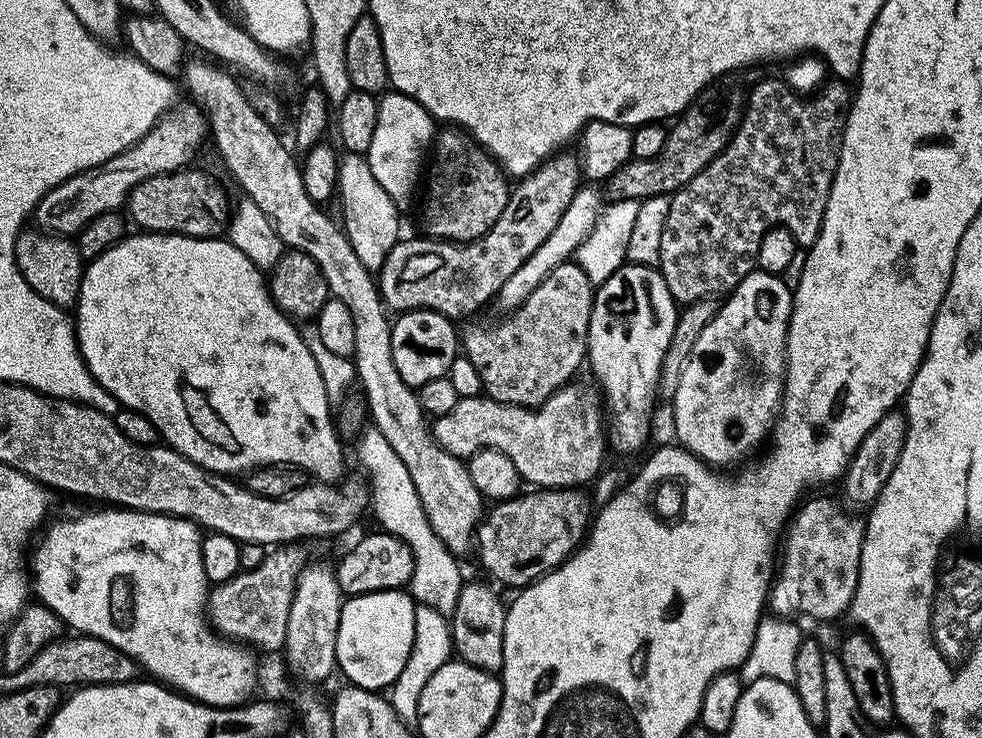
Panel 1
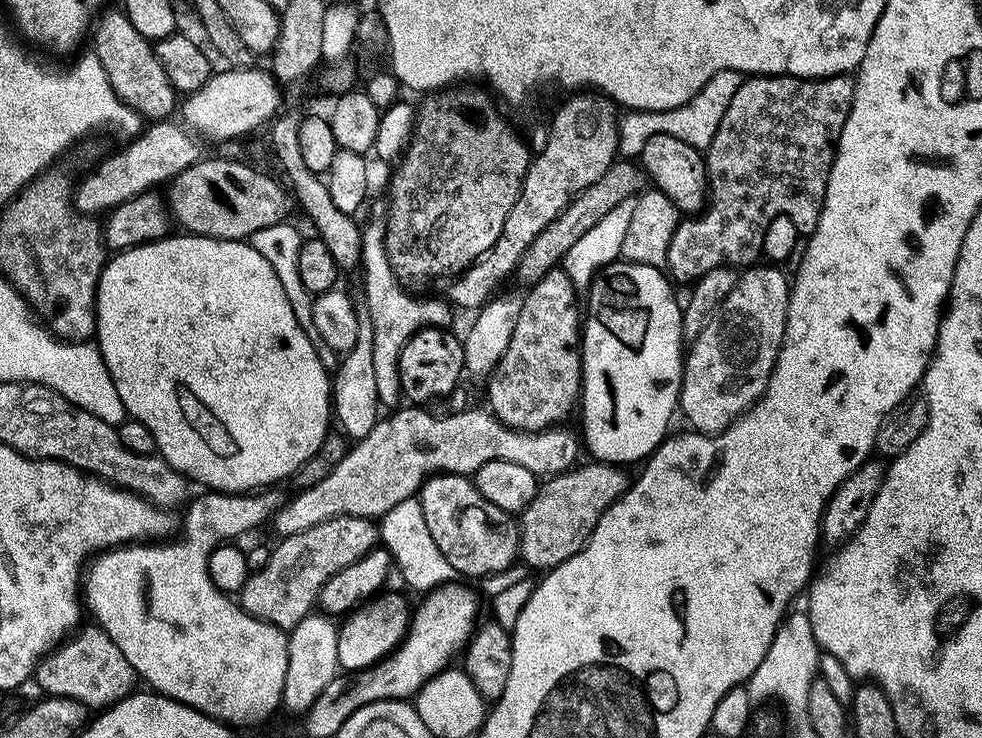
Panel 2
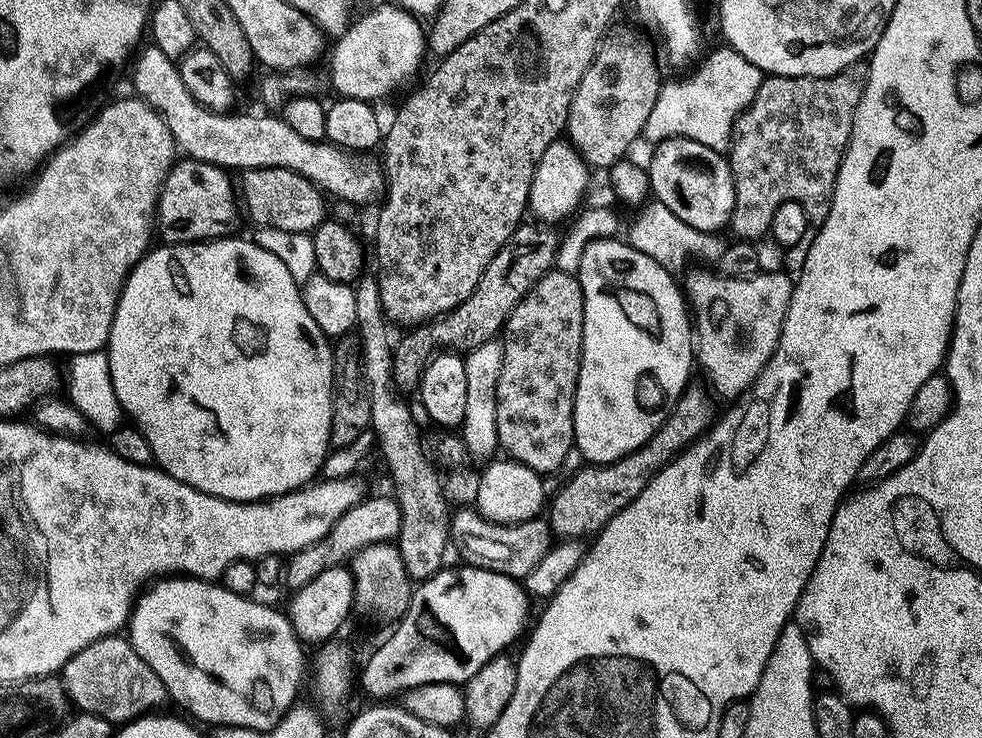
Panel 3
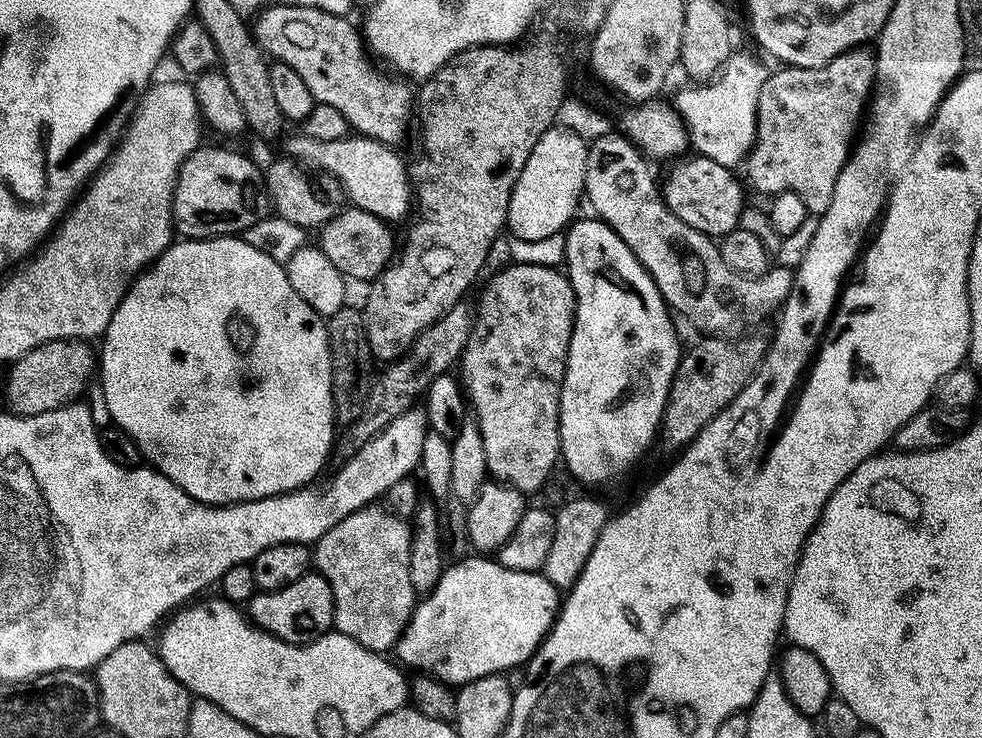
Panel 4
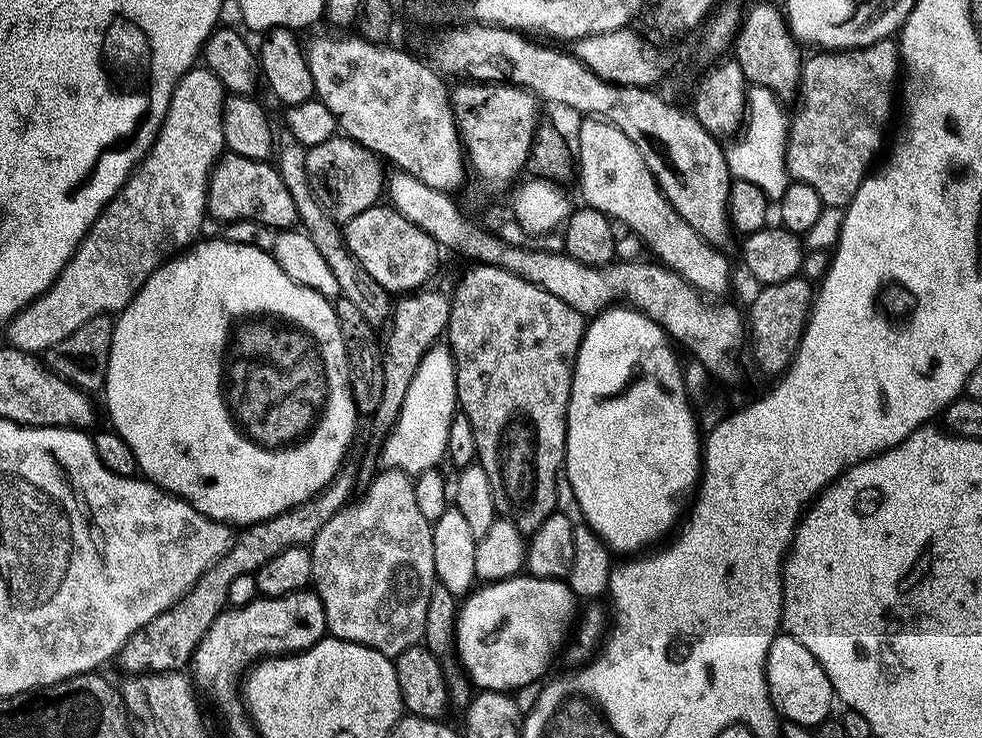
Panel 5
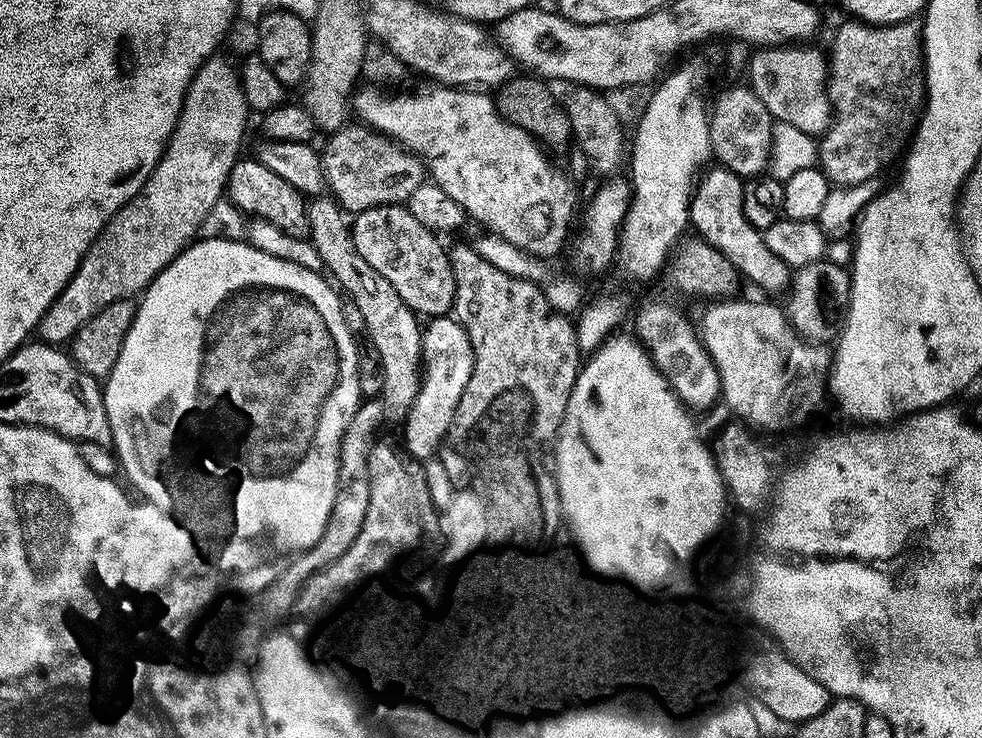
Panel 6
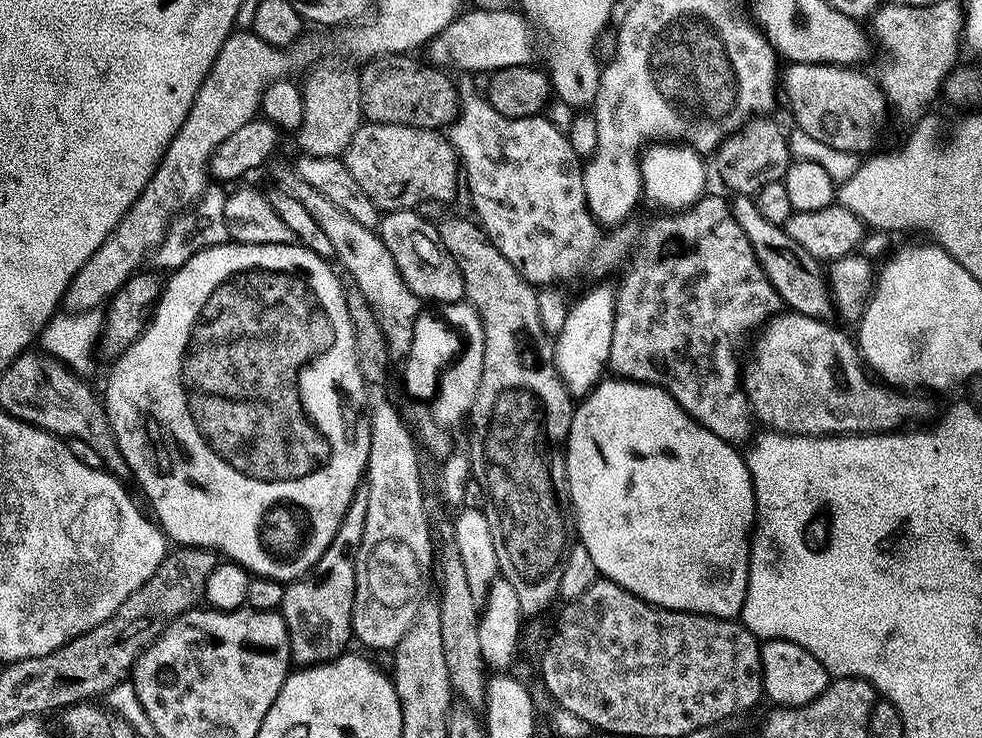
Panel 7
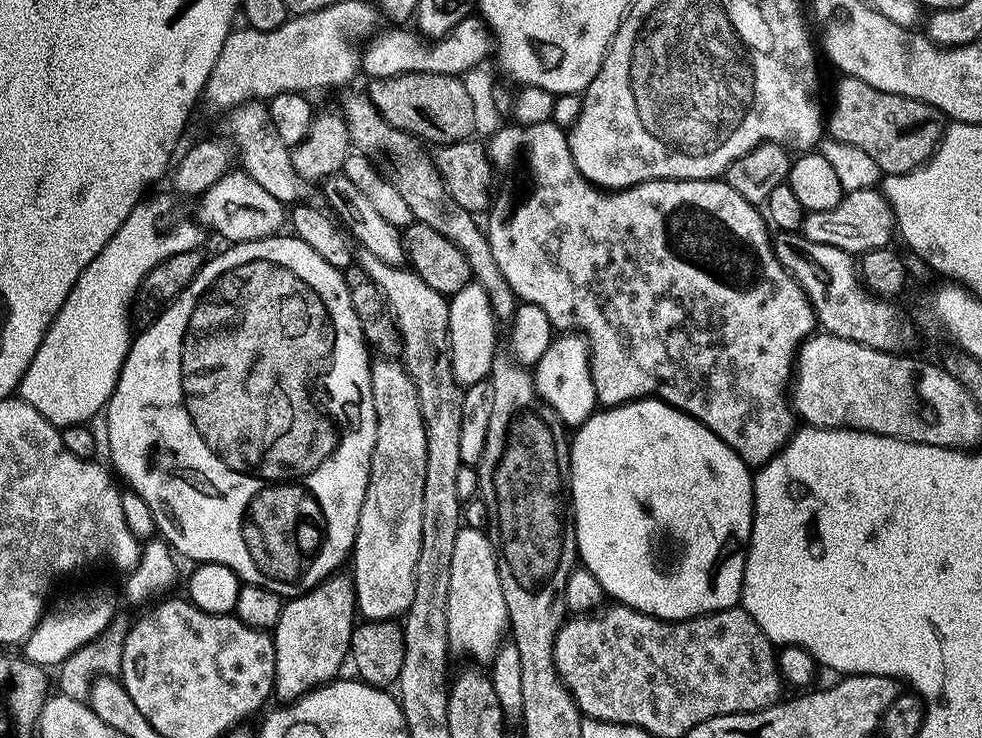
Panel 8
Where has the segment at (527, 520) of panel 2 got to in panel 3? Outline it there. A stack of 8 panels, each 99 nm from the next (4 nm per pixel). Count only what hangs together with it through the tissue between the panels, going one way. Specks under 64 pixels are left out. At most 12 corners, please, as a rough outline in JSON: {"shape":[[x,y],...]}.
{"shape":[[689,383],[660,429],[553,496],[553,535],[597,535],[655,472],[712,427],[713,397]]}

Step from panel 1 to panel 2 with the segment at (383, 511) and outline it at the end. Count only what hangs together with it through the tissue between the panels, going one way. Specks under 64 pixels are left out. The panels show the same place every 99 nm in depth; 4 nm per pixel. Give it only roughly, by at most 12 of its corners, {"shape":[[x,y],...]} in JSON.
{"shape":[[419,499],[378,520],[395,571],[419,594],[457,574]]}

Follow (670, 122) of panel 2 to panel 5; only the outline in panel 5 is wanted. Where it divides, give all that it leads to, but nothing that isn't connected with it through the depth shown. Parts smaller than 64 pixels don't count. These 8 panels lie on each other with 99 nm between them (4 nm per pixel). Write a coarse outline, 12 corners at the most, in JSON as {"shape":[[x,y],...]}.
{"shape":[[749,87],[742,131],[726,148],[733,177],[779,202],[789,117]]}

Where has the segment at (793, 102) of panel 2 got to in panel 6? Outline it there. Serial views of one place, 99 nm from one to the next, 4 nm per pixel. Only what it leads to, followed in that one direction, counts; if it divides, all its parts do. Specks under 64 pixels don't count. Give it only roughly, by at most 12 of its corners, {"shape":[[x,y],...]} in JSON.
{"shape":[[921,25],[832,40],[819,171],[875,181],[926,89]]}

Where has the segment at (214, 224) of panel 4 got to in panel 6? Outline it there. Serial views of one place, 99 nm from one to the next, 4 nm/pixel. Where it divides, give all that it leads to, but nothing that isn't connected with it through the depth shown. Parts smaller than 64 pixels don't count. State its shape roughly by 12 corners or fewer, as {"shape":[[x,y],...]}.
{"shape":[[255,158],[230,170],[227,199],[292,238],[311,237],[304,193]]}

